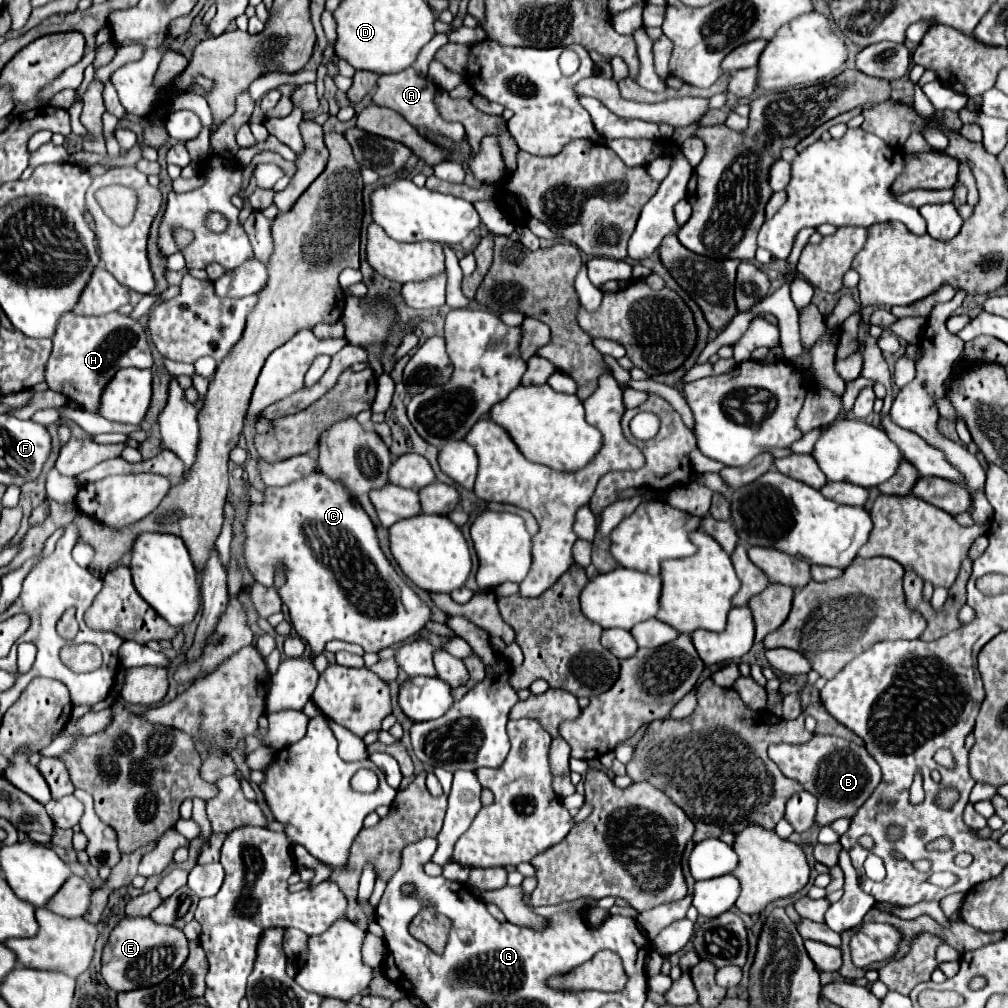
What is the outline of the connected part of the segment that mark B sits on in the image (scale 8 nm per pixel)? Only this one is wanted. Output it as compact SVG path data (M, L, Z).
M814 734L806 744L772 744L768 756L778 764L784 776L798 780L804 790L818 798L818 826L832 824L844 816L854 816L882 780L880 766L864 746L830 734Z

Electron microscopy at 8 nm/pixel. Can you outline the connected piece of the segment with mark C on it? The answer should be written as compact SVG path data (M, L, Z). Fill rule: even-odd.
M322 472L298 480L296 484L284 488L266 488L264 504L252 504L246 520L246 542L244 554L248 570L256 582L272 588L274 586L274 564L278 560L286 566L286 586L278 588L282 602L290 610L292 626L312 648L312 656L324 652L328 640L346 640L360 644L364 652L380 652L392 644L398 644L414 634L418 634L426 622L430 622L430 608L416 596L412 588L398 576L390 560L384 556L376 528L370 516L356 504L348 500L348 492L340 484L332 484Z

